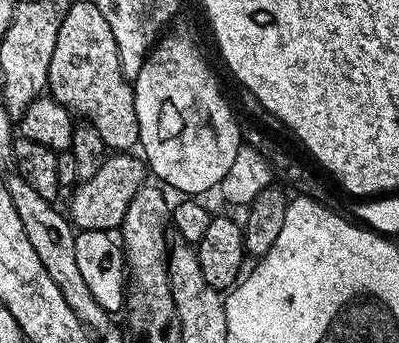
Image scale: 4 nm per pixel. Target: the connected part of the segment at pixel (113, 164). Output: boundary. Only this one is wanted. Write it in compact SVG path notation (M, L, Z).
M134 153L111 154L104 161L104 165L100 165L100 169L96 172L95 176L90 179L81 180L80 185L73 188L72 194L74 196L70 199L68 218L78 231L105 231L110 233L115 229L121 228L132 197L136 197L136 193L144 186L148 179L148 168L145 162L137 154L135 155Z

